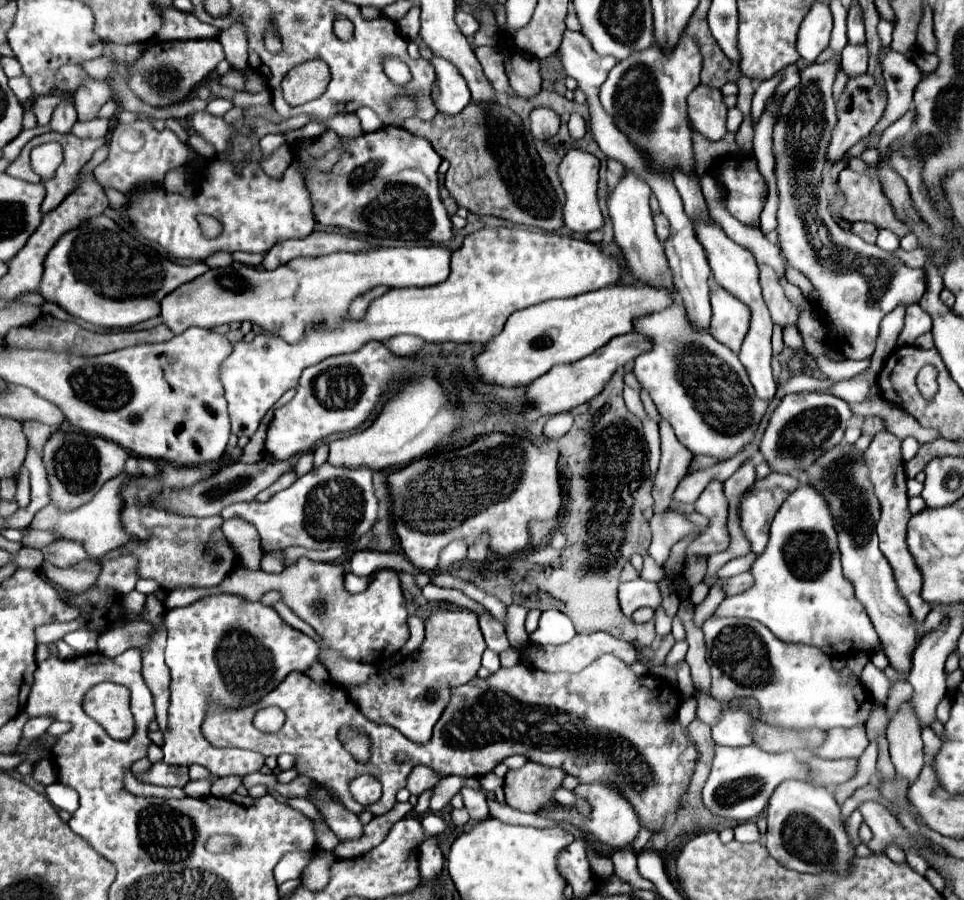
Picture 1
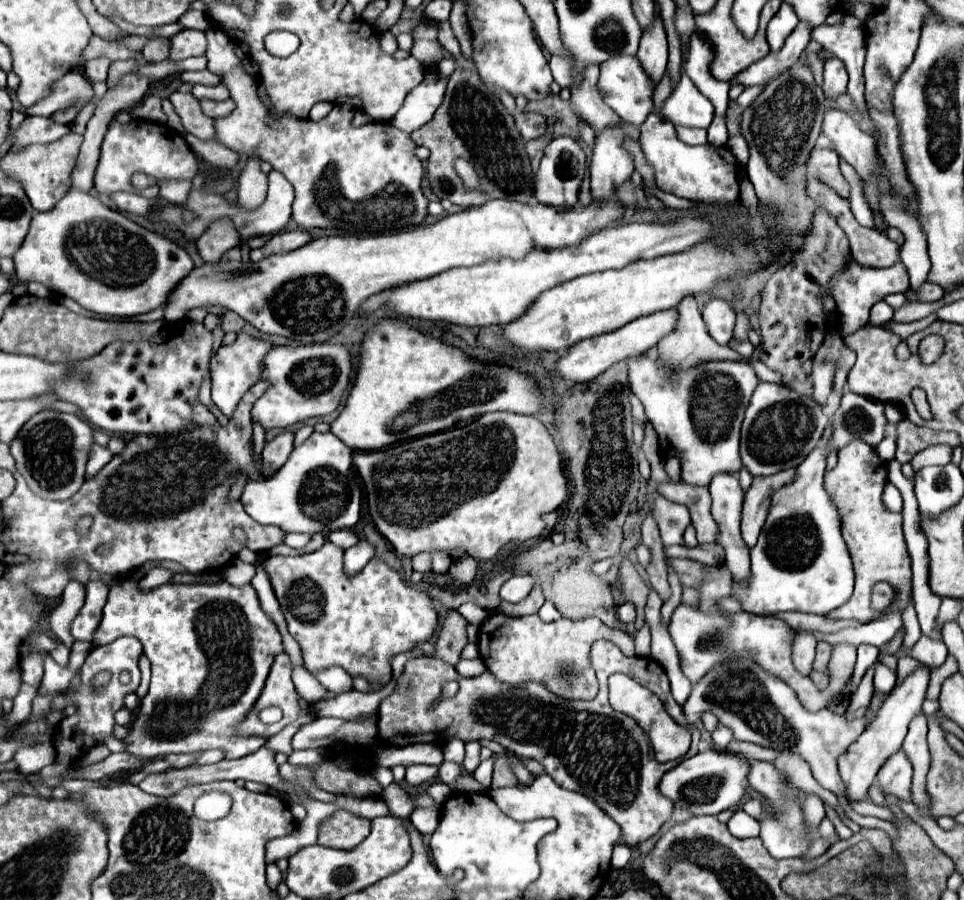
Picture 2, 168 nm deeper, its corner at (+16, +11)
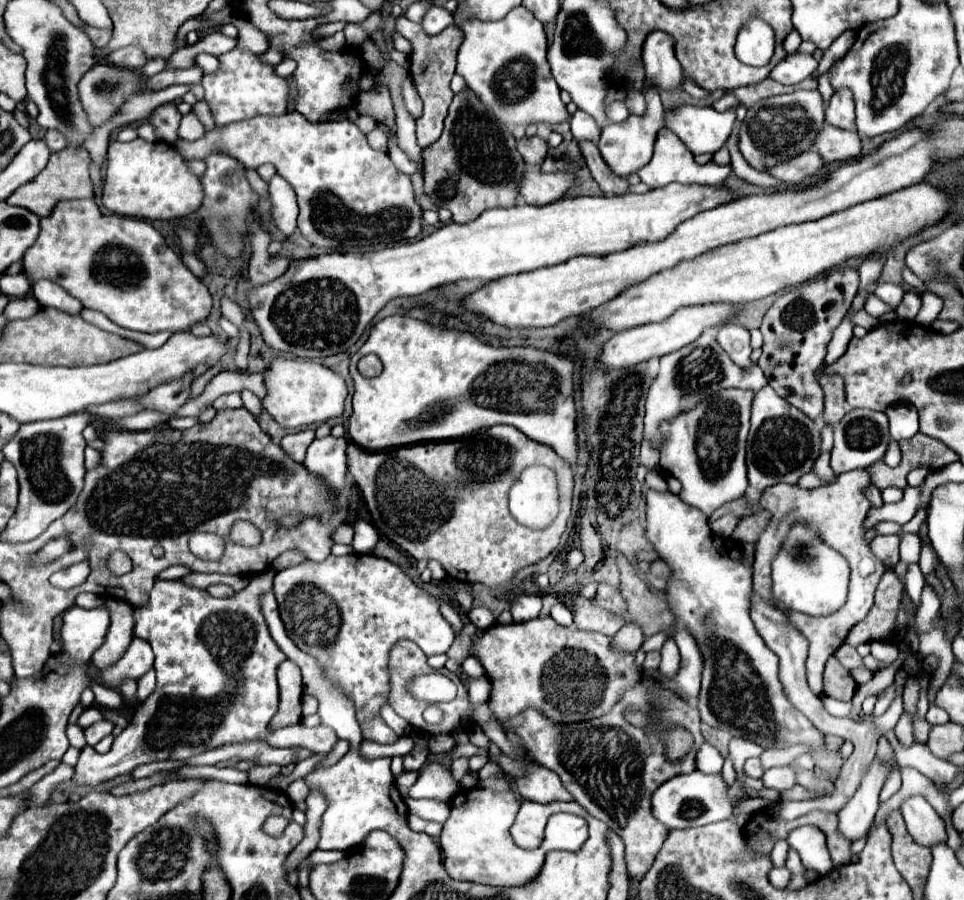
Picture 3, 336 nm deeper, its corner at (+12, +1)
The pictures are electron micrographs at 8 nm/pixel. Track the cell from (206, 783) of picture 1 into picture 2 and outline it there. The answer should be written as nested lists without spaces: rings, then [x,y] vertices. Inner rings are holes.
[[[204,751],[190,767],[196,767],[196,765],[208,765],[208,763],[216,763],[216,761],[220,761],[224,755],[222,755],[222,751]]]

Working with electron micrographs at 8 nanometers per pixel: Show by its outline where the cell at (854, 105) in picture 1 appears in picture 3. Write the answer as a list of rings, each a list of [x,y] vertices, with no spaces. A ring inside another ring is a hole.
[[[850,267],[834,269],[822,279],[808,281],[778,297],[762,321],[760,331],[764,335],[764,345],[758,365],[768,377],[770,387],[810,419],[816,419],[824,411],[824,391],[818,385],[818,371],[824,367],[832,331],[848,313],[856,291],[858,271]]]

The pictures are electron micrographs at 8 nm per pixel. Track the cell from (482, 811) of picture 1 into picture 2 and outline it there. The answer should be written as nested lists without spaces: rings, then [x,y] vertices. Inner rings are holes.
[[[442,763],[442,765],[440,765],[438,777],[440,777],[440,781],[442,781],[442,783],[452,785],[460,775],[462,775],[460,765],[456,765],[456,763]]]

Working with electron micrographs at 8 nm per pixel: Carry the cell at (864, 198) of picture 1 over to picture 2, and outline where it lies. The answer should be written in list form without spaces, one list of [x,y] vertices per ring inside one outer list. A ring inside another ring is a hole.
[[[814,149],[808,159],[808,175],[824,179],[842,199],[850,199],[850,185],[842,177],[836,163],[836,151],[832,149]]]

